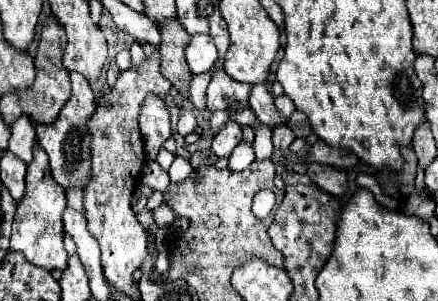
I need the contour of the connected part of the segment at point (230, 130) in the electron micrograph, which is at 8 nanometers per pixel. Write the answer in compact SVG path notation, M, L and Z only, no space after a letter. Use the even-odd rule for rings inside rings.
M230 121L226 123L226 127L222 127L222 131L218 131L218 135L214 135L212 141L212 151L218 157L230 157L232 149L242 141L242 129L238 127L238 123Z

